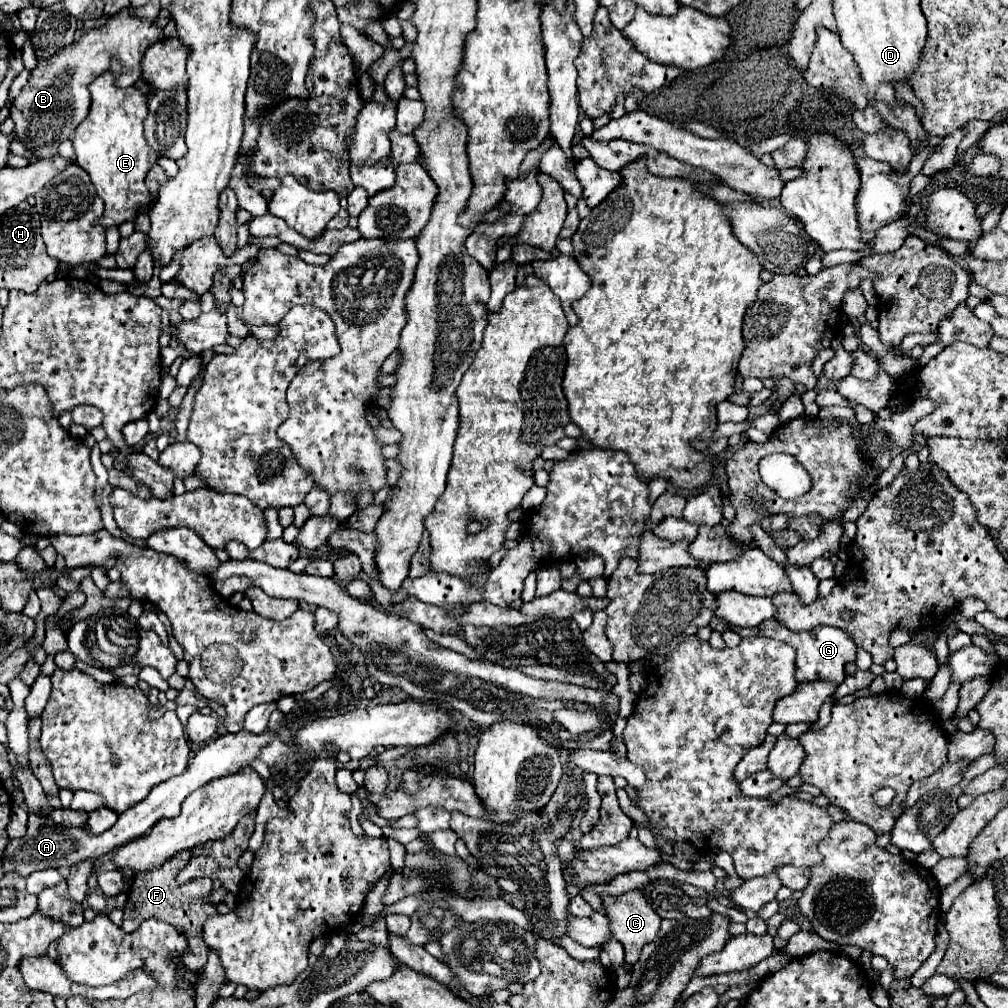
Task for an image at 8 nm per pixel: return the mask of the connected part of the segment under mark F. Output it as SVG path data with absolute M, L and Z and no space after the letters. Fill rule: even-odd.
M167 868L149 870L149 872L141 874L141 876L137 874L133 878L133 882L131 882L131 888L129 888L129 896L127 896L125 916L123 916L123 926L121 928L125 932L133 932L147 918L157 918L157 920L169 922L177 930L185 932L185 936L189 940L191 956L183 958L185 966L189 970L199 970L207 962L207 952L209 952L207 944L203 940L203 922L217 914L217 910L211 908L205 902L207 892L211 892L211 880L209 878L195 878L189 884L177 886L175 878L177 878L177 874L175 872L167 872Z

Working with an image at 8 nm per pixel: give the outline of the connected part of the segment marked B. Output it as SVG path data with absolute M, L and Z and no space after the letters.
M127 10L109 18L103 28L95 28L85 32L71 46L61 48L51 58L39 60L37 68L31 72L27 86L15 98L11 106L11 118L15 122L17 140L25 146L31 156L37 160L47 160L57 156L57 148L63 140L69 140L75 128L89 112L89 90L87 86L109 68L111 56L117 56L123 64L123 74L117 78L119 86L135 84L139 76L139 60L143 52L155 44L155 40L163 40L163 30L157 28L151 20L139 20L127 14Z

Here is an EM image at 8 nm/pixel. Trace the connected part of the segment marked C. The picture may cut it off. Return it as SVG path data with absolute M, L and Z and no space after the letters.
M631 890L627 894L621 894L617 898L605 896L605 914L611 920L611 926L615 928L615 938L623 944L625 948L625 964L633 966L639 960L639 954L645 944L651 944L659 936L659 926L661 926L661 916L653 908L653 900L645 898L639 890Z

